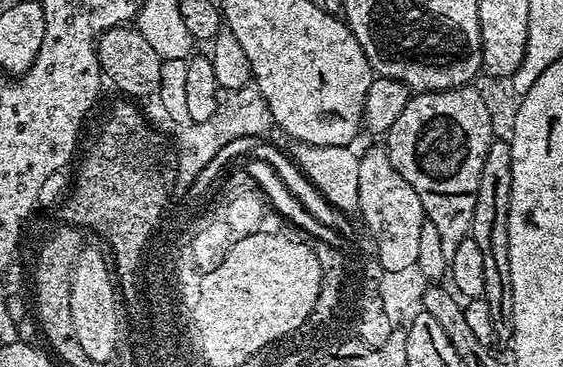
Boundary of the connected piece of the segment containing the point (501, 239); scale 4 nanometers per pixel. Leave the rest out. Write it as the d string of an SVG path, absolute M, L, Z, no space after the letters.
M494 139L492 146L487 150L487 158L483 158L483 170L479 178L479 186L475 193L475 214L473 215L473 230L471 238L479 242L483 253L483 286L484 299L487 306L491 306L491 326L493 335L498 341L512 341L513 338L513 295L511 294L511 262L507 254L507 214L511 206L511 150L508 139Z

